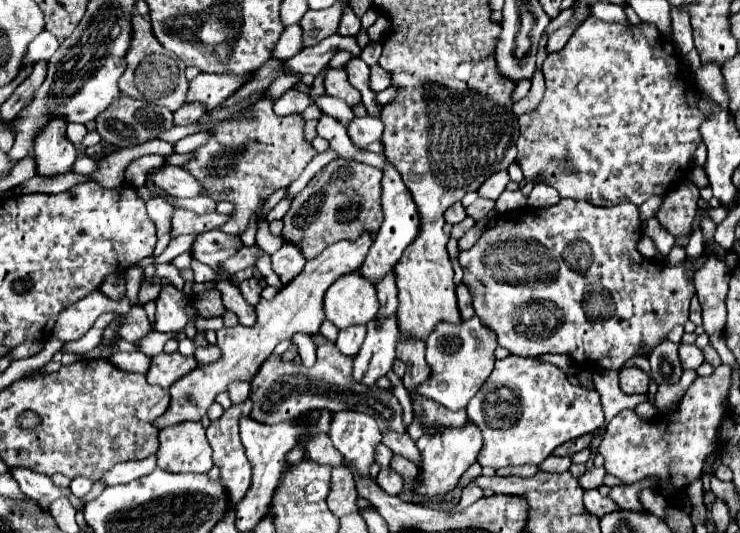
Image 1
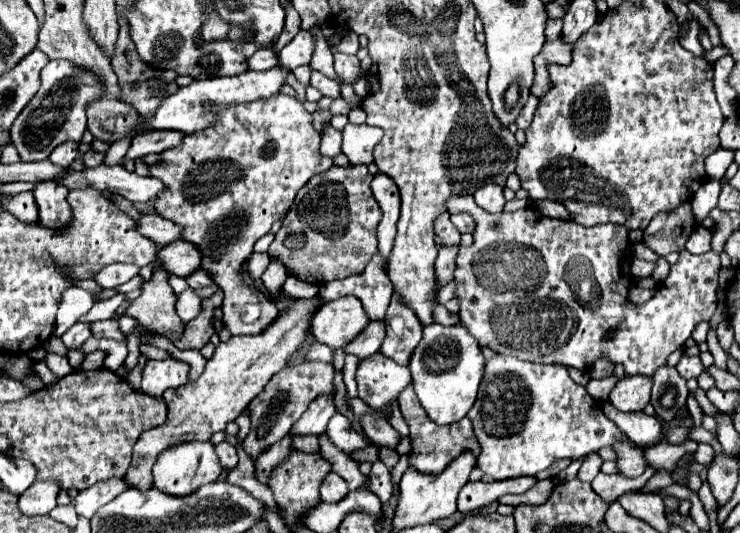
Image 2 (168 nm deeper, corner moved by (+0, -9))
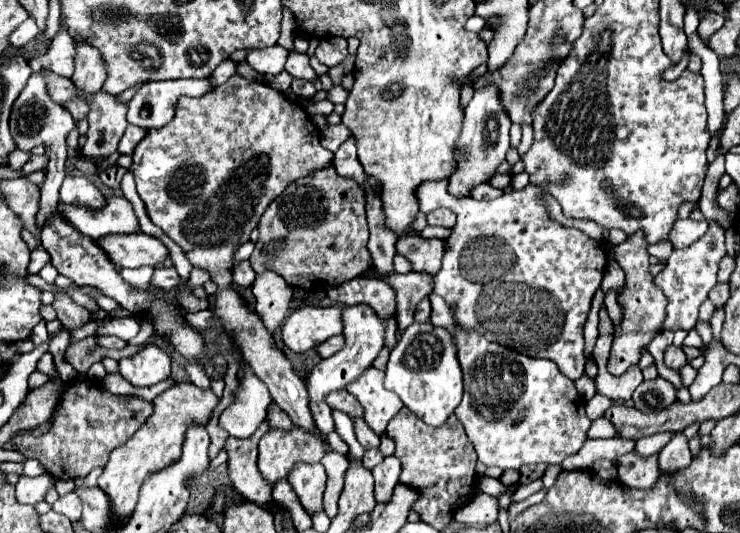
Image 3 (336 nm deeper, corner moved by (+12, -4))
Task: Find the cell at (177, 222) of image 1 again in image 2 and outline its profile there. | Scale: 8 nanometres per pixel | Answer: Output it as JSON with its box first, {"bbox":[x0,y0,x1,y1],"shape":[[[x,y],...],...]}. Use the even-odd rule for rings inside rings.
{"bbox":[138,215,184,247],"shape":[[[142,215],[142,221],[138,225],[140,225],[140,233],[144,233],[146,237],[152,237],[152,241],[156,241],[156,245],[160,247],[180,241],[184,231],[184,227],[160,215]]]}

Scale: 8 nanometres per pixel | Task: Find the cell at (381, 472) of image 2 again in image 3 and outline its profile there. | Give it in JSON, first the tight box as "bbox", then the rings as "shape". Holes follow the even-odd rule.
{"bbox":[362,448,384,470],"shape":[[[372,448],[372,450],[366,450],[364,452],[364,456],[362,456],[362,462],[364,462],[364,466],[368,468],[368,470],[372,470],[378,462],[382,462],[384,460],[384,456],[382,456],[382,452],[378,450],[378,448]]]}

